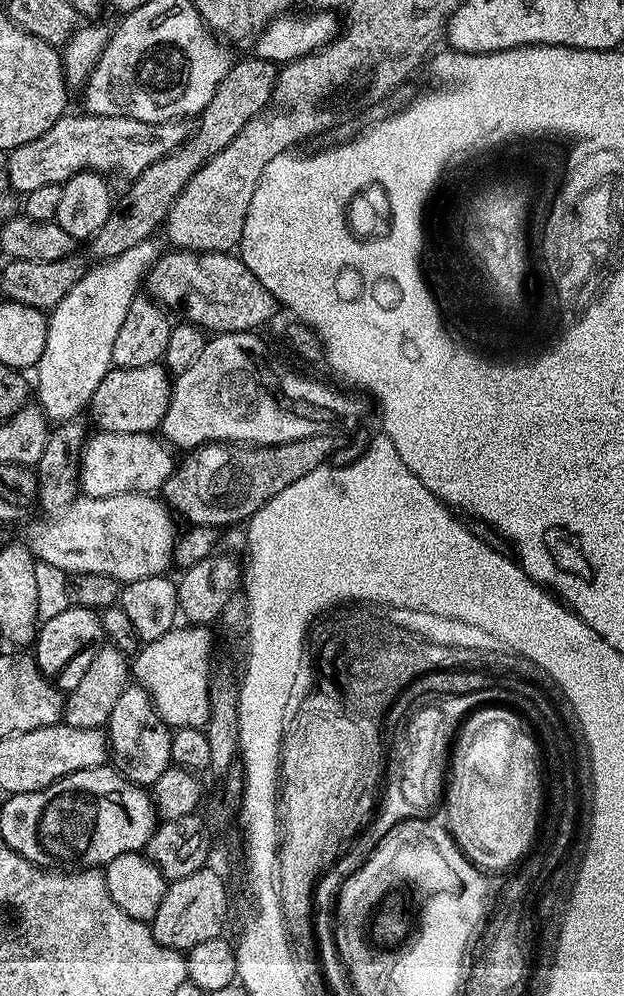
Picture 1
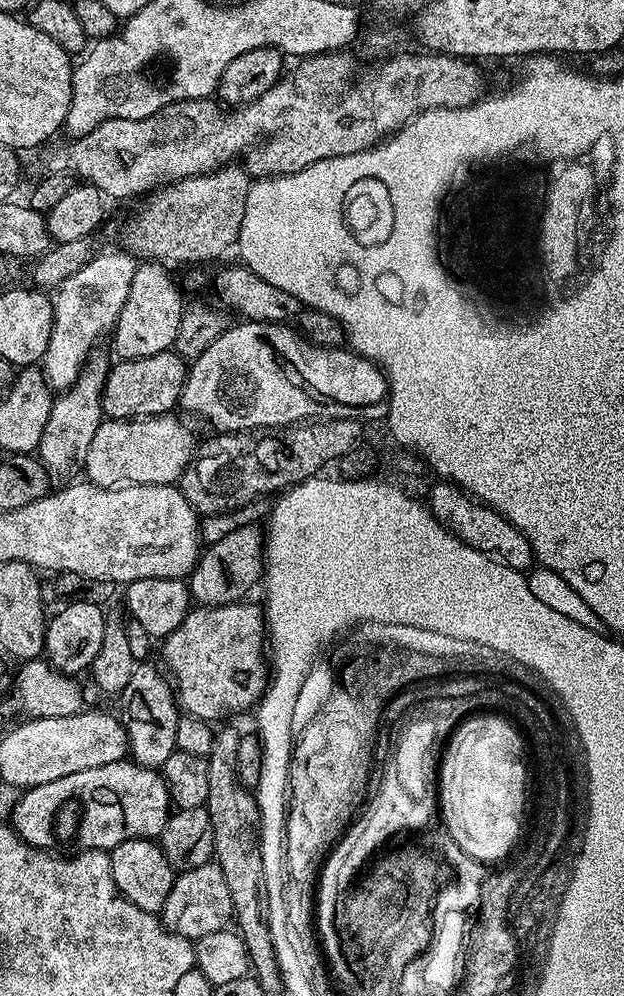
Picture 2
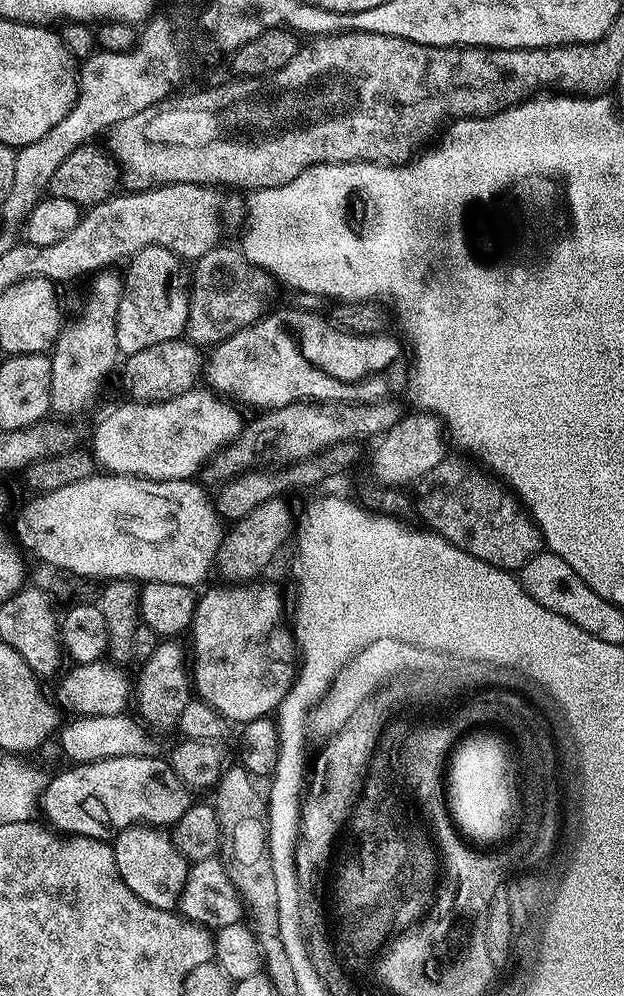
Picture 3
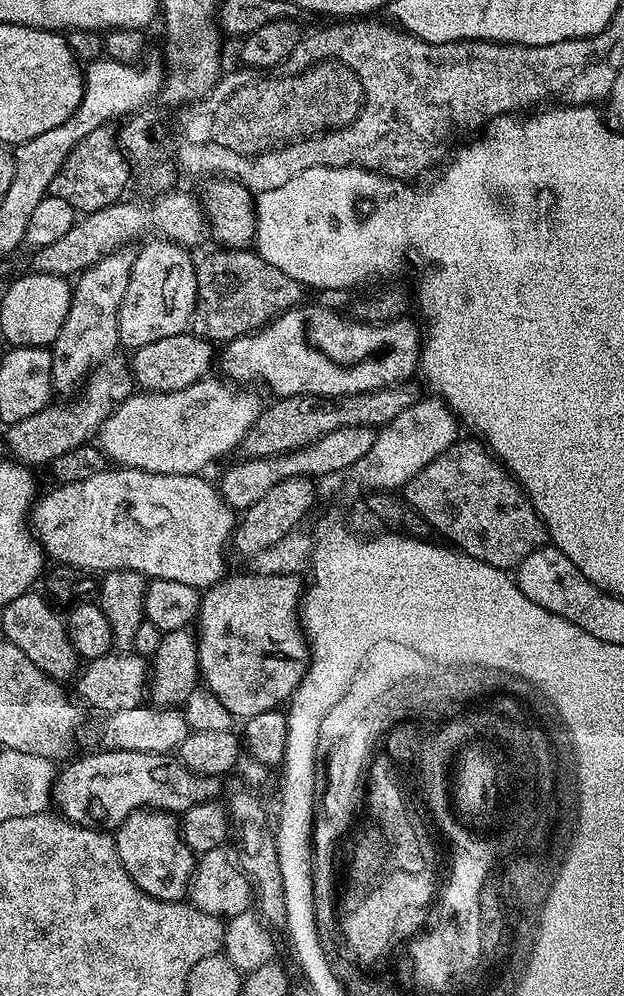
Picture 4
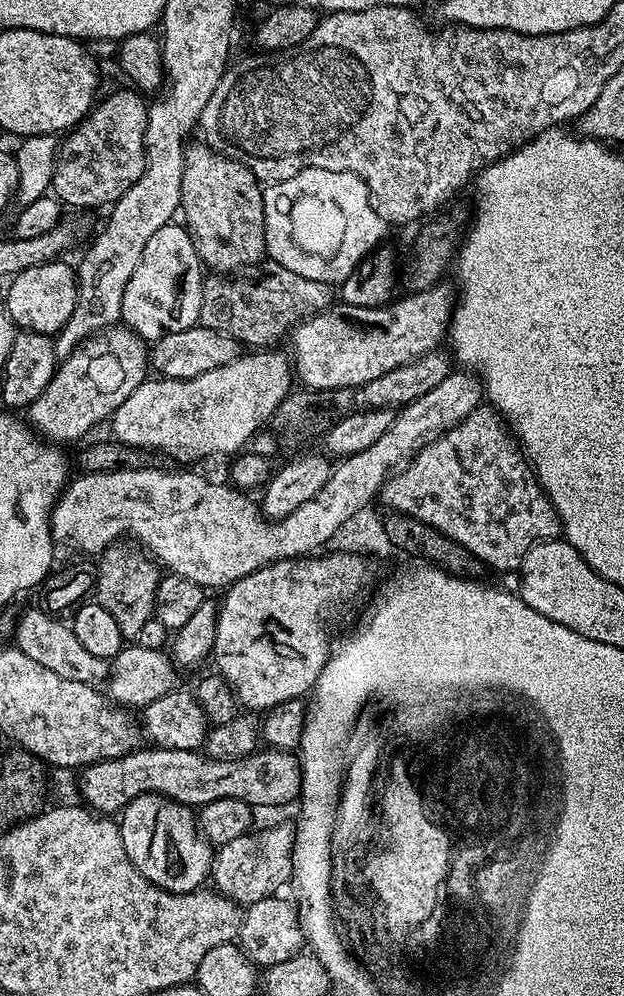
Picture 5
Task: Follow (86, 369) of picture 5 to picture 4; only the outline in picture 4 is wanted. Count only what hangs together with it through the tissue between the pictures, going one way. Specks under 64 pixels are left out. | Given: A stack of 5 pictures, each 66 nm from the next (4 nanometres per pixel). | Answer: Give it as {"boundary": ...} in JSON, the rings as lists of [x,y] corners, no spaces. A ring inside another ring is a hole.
{"boundary":[[[109,358],[92,370],[73,404],[52,402],[47,408],[38,410],[38,414],[30,414],[30,418],[22,422],[7,425],[5,432],[8,433],[4,436],[8,443],[7,455],[17,464],[48,466],[54,458],[58,458],[58,454],[67,454],[74,450],[74,446],[89,443],[99,433],[108,415],[134,392],[131,367],[116,359]]]}

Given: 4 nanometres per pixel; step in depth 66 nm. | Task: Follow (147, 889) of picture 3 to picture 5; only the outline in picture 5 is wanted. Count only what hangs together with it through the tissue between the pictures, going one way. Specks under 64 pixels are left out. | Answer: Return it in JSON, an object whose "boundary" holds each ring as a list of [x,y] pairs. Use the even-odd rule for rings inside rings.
{"boundary":[[[147,792],[126,805],[119,813],[118,823],[126,858],[154,886],[167,892],[195,892],[203,880],[205,883],[209,879],[214,848],[200,835],[200,825],[189,805]]]}

